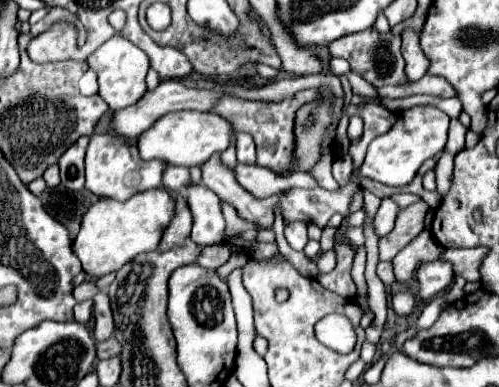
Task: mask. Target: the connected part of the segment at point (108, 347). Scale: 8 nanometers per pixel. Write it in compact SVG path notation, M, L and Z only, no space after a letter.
M111 338L111 340L105 340L105 342L97 342L97 358L99 360L107 360L107 358L113 358L113 356L119 356L121 352L121 344Z

